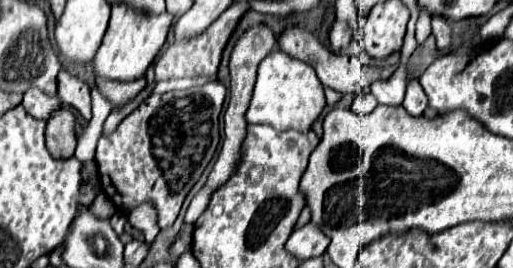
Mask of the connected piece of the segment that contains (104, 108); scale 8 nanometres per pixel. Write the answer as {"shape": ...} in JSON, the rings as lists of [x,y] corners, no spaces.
{"shape":[[[96,84],[90,86],[90,92],[92,92],[92,102],[94,102],[94,118],[96,118],[96,122],[98,122],[98,126],[100,126],[100,132],[102,132],[102,124],[104,124],[106,116],[110,114],[112,104],[100,94],[100,90],[98,90]]]}

